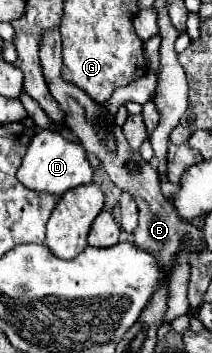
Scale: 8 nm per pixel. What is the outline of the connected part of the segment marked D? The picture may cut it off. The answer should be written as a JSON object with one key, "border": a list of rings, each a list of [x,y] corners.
{"border":[[[41,130],[33,136],[29,150],[17,170],[17,178],[25,188],[35,192],[49,192],[57,196],[63,196],[73,186],[89,184],[91,176],[93,176],[93,168],[85,158],[83,146],[77,142],[69,142],[61,134],[51,130]]]}

